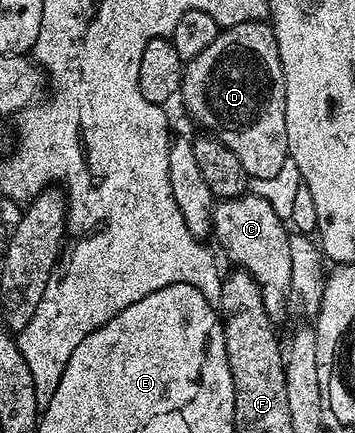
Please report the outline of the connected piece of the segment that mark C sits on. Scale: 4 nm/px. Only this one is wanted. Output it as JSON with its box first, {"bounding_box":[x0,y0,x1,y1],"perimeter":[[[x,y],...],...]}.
{"bounding_box":[212,194,291,322],"perimeter":[[[244,194],[218,199],[213,205],[212,239],[217,239],[218,246],[225,251],[226,258],[233,266],[251,274],[261,291],[263,307],[275,322],[281,322],[285,316],[285,307],[291,304],[290,235],[286,221],[263,198]]]}

